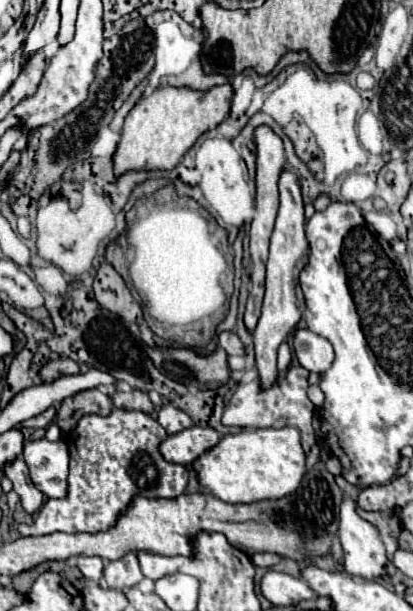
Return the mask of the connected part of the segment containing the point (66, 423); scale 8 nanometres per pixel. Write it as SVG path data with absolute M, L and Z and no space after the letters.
M99 389L81 391L79 395L73 395L61 401L61 407L57 409L57 425L61 433L67 435L83 415L89 415L89 413L109 415L111 409L113 409L113 403L109 395L101 393Z

